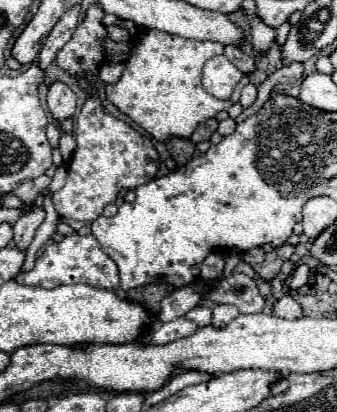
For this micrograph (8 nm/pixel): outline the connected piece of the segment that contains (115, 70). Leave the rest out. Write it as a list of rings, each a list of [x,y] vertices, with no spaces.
[[[116,62],[116,64],[106,64],[104,68],[102,68],[102,74],[100,74],[100,80],[104,82],[104,84],[114,84],[120,76],[122,76],[122,72],[124,72],[124,68],[126,68],[126,64],[124,62]]]

